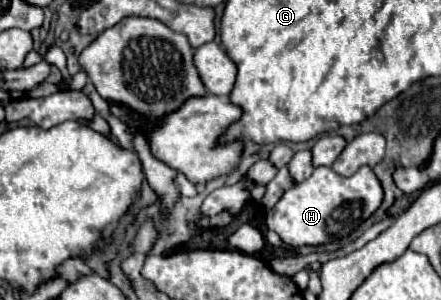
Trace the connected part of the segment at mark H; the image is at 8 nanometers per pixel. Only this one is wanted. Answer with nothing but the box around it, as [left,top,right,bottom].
[265,167,383,247]

